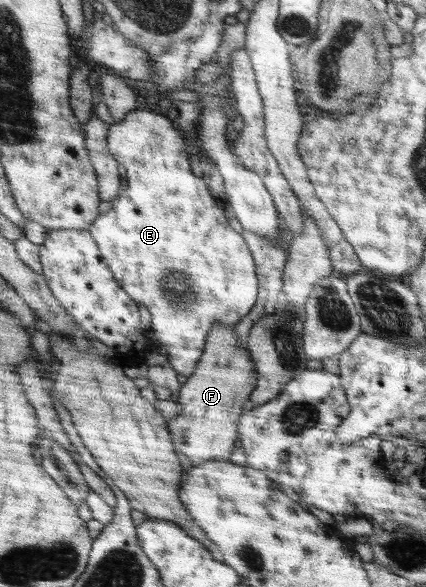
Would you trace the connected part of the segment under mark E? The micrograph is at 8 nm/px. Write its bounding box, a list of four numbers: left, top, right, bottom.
[88,110,258,377]

